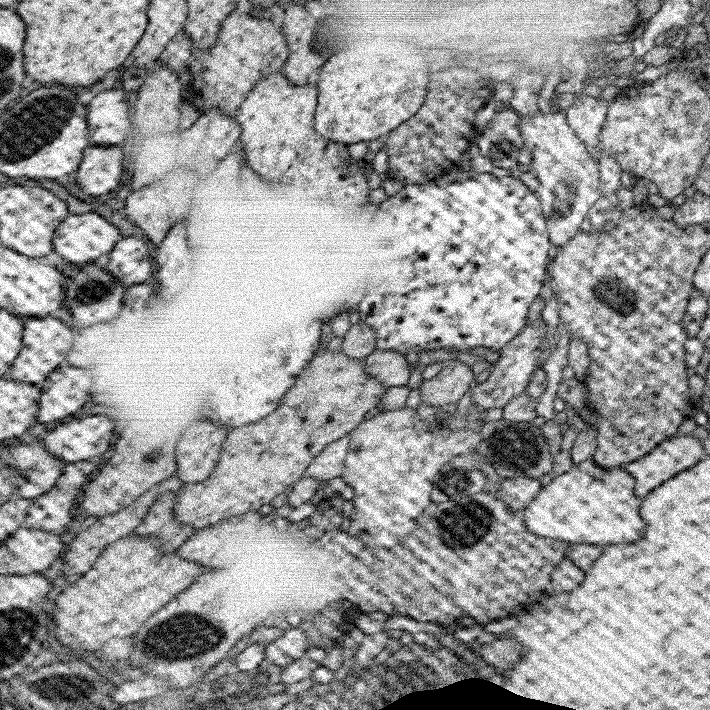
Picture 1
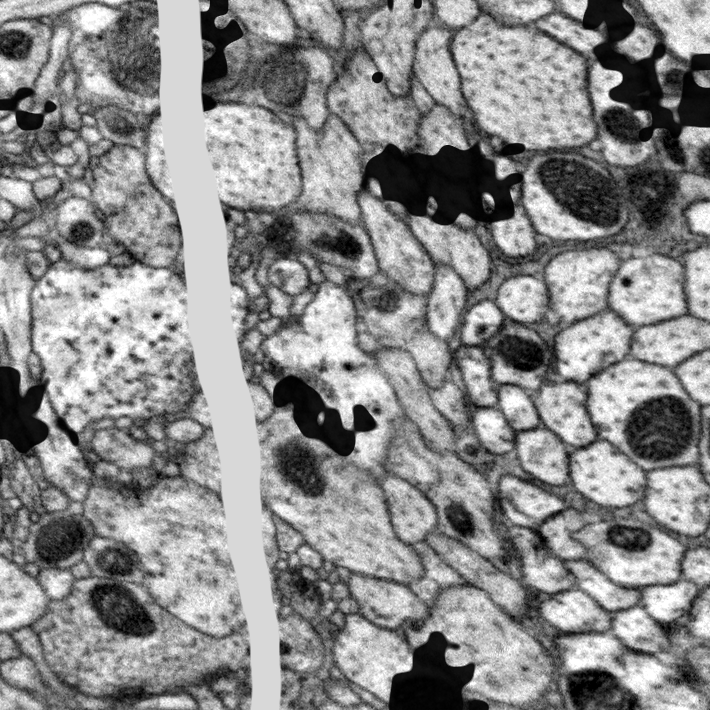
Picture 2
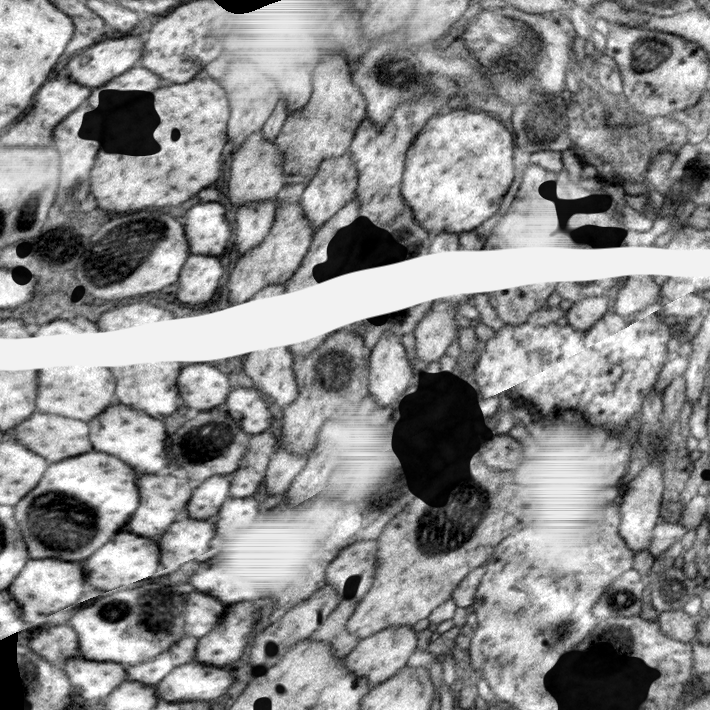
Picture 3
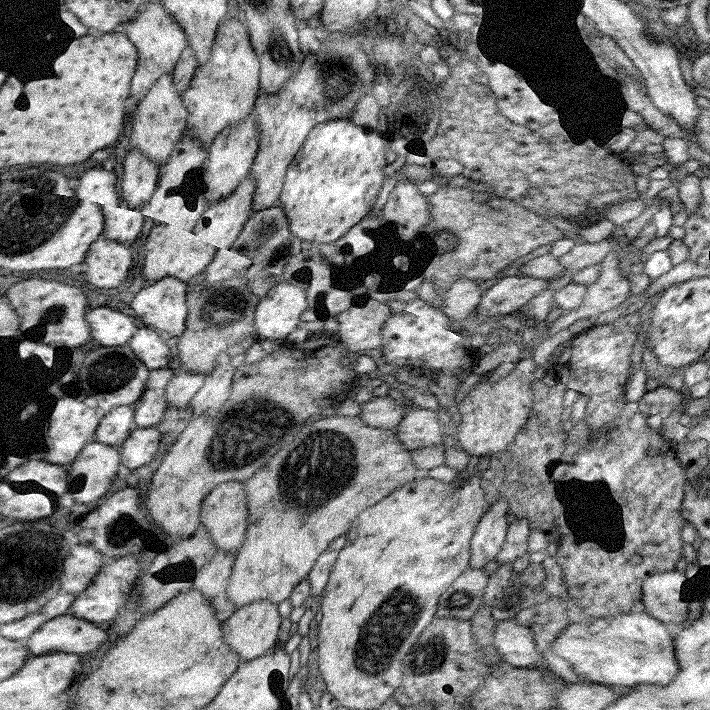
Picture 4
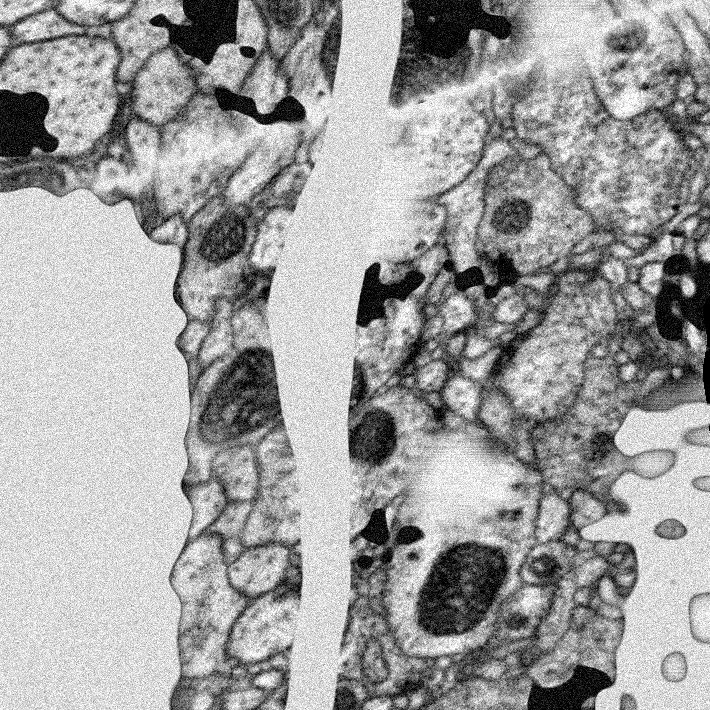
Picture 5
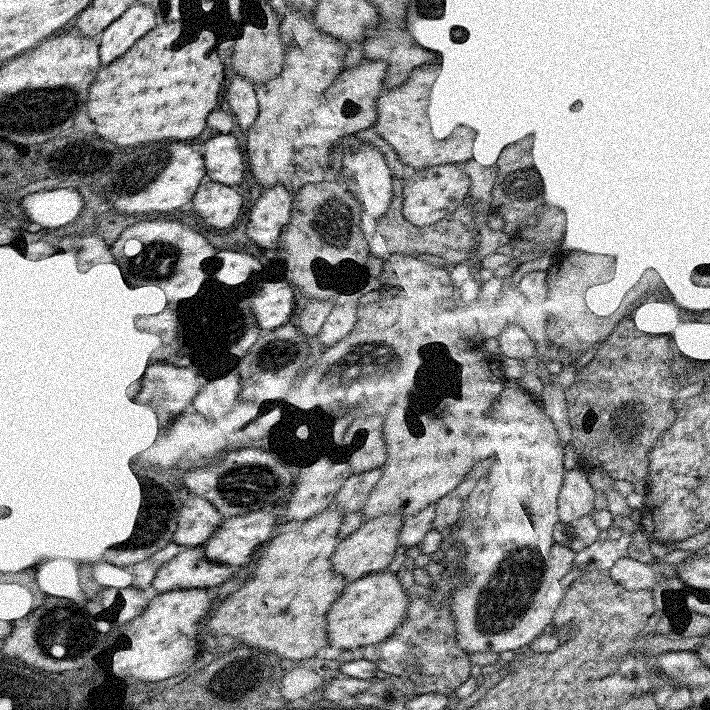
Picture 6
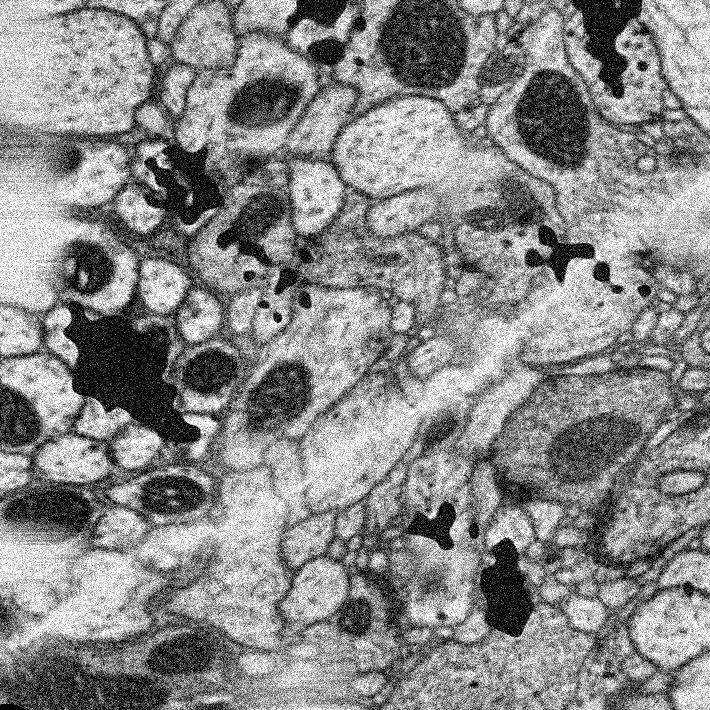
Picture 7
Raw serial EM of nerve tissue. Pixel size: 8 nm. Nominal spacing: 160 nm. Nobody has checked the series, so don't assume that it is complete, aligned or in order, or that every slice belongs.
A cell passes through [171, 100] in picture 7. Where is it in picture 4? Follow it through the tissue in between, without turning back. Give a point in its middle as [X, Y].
[140, 178]

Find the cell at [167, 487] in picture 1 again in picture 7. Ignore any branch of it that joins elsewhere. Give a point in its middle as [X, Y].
[248, 497]

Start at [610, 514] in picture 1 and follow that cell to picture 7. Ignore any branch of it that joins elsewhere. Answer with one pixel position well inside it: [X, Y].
[670, 627]

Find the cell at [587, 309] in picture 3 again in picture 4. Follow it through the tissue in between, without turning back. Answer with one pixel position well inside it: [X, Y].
[464, 296]

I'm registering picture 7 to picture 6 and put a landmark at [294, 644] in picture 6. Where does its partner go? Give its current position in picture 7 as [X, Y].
[232, 631]

